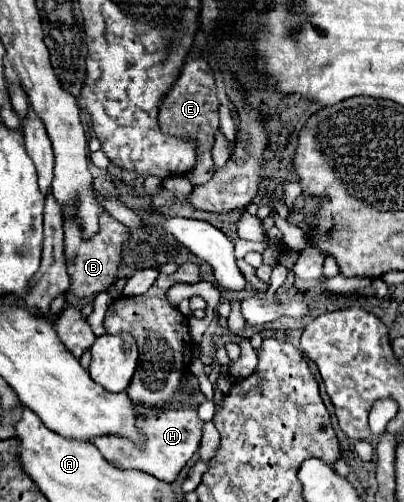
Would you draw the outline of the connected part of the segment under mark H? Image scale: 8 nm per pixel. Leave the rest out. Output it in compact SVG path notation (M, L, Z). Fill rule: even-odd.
M195 393L191 399L191 407L187 409L167 409L167 411L157 411L151 417L139 415L137 419L137 427L147 435L147 445L145 449L137 449L129 439L117 437L117 435L105 435L105 437L97 437L97 441L93 439L93 443L97 445L97 449L101 451L101 455L115 467L119 469L137 469L137 471L145 471L161 481L171 483L179 471L185 467L185 463L193 457L193 453L197 451L199 443L201 443L201 427L203 421L197 417L197 405L203 403L203 393Z

